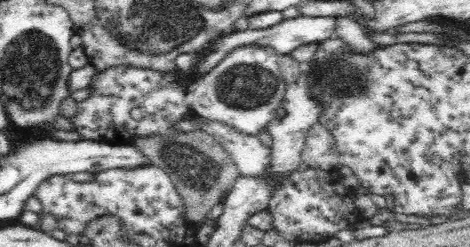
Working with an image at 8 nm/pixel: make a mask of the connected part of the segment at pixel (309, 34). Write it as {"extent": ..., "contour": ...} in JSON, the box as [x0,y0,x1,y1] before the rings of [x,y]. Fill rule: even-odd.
{"extent":[196,16,336,75],"contour":[[[297,16],[292,19],[283,19],[281,23],[273,25],[273,27],[268,27],[267,29],[249,29],[239,30],[233,35],[227,35],[223,39],[217,40],[217,45],[215,45],[215,51],[211,54],[207,54],[199,61],[196,61],[198,73],[201,75],[206,74],[211,69],[214,69],[232,50],[238,49],[242,46],[257,44],[275,49],[281,54],[291,54],[291,51],[297,49],[297,47],[307,45],[309,43],[321,43],[323,41],[329,40],[335,37],[336,28],[336,17],[326,16],[326,17],[308,17],[308,16]]]}

